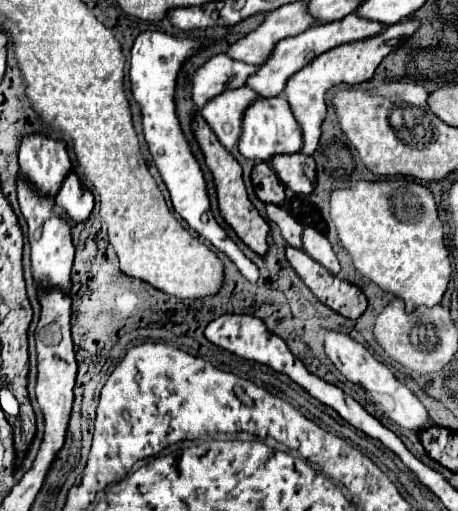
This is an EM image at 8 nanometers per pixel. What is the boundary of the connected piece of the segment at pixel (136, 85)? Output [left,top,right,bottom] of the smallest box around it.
[130,32,260,282]

